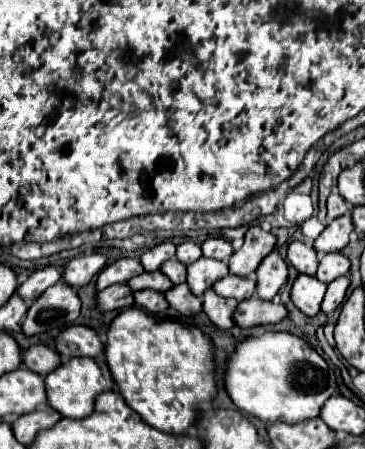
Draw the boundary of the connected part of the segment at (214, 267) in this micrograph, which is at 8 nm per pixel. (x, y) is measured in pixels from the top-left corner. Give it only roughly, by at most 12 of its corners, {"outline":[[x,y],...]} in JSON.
{"outline":[[199,258],[187,266],[187,284],[203,296],[229,274],[227,262]]}

